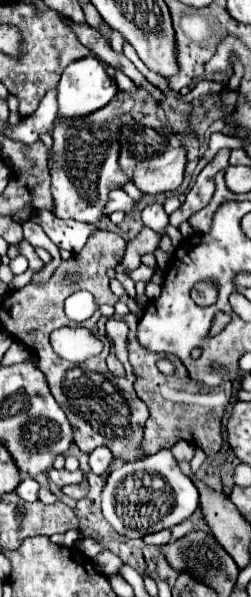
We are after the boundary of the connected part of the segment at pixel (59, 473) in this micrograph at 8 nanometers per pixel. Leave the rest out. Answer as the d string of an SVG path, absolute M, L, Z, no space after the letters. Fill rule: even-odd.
M66 468L64 470L50 470L48 472L48 478L58 486L58 488L62 488L62 486L68 486L68 484L78 484L78 482L82 482L82 478L84 478L84 474L82 474L82 470L78 468L76 472L68 472Z

